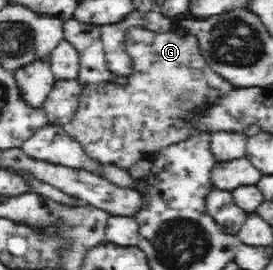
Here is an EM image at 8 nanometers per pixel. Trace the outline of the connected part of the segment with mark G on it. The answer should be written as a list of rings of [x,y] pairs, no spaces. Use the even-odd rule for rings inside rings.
[[[131,27],[126,32],[126,51],[131,57],[132,73],[128,76],[128,85],[90,84],[83,88],[79,106],[73,119],[63,127],[74,140],[80,143],[85,155],[96,166],[131,169],[134,163],[149,159],[154,151],[176,145],[190,139],[201,131],[203,119],[220,105],[236,85],[224,79],[214,71],[200,51],[199,39],[191,32],[155,32],[146,28]]]

